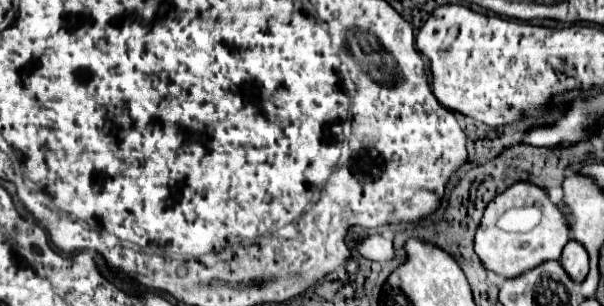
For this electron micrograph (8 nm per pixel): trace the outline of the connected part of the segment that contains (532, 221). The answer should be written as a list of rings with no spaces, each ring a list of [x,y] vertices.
[[[518,181],[508,191],[490,201],[476,233],[474,249],[484,267],[504,277],[516,277],[540,265],[540,261],[558,259],[564,245],[570,241],[570,221],[558,205],[548,199],[546,189]]]

